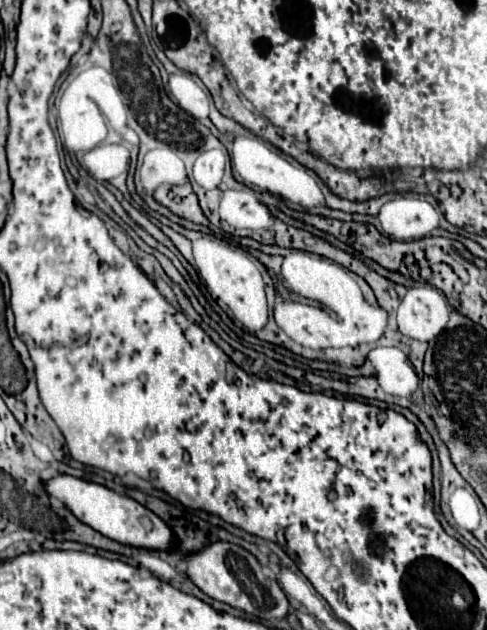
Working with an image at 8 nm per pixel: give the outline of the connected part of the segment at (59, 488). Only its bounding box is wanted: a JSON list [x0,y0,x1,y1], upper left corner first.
[44,474,172,550]

